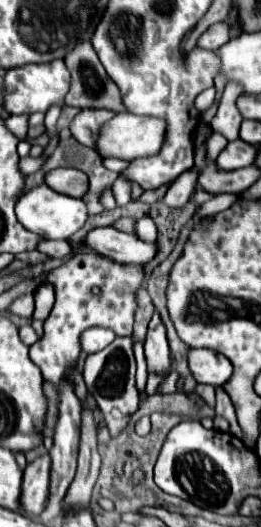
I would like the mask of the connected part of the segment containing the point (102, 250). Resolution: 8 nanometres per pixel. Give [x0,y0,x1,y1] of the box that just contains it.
[83,227,157,265]

